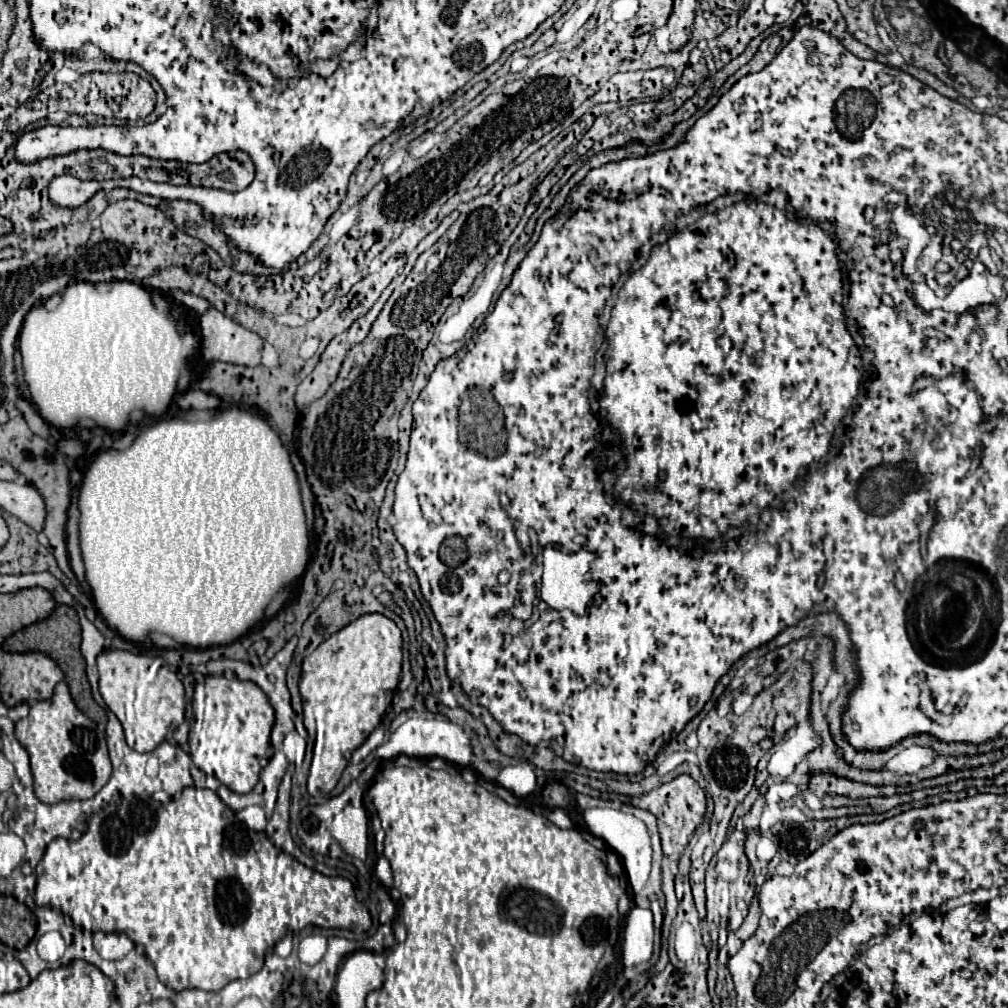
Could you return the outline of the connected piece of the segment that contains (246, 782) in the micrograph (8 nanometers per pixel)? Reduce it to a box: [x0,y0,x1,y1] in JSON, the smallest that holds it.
[188,676,274,792]

